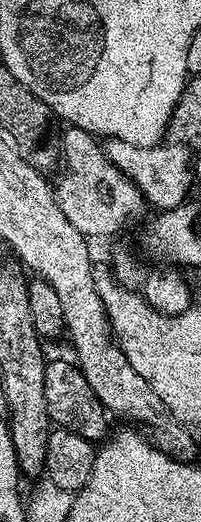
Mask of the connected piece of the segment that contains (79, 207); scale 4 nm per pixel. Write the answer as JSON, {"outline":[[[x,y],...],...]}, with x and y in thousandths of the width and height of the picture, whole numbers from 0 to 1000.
{"outline":[[[338,243],[323,249],[318,301],[308,293],[318,333],[299,339],[299,356],[284,352],[269,362],[289,397],[308,404],[308,412],[328,412],[328,420],[348,420],[348,429],[388,435],[388,443],[408,452],[443,458],[557,454],[632,423],[667,421],[711,400],[726,400],[716,375],[701,374],[697,360],[602,324],[537,310],[537,301],[483,264],[403,247]]]}

